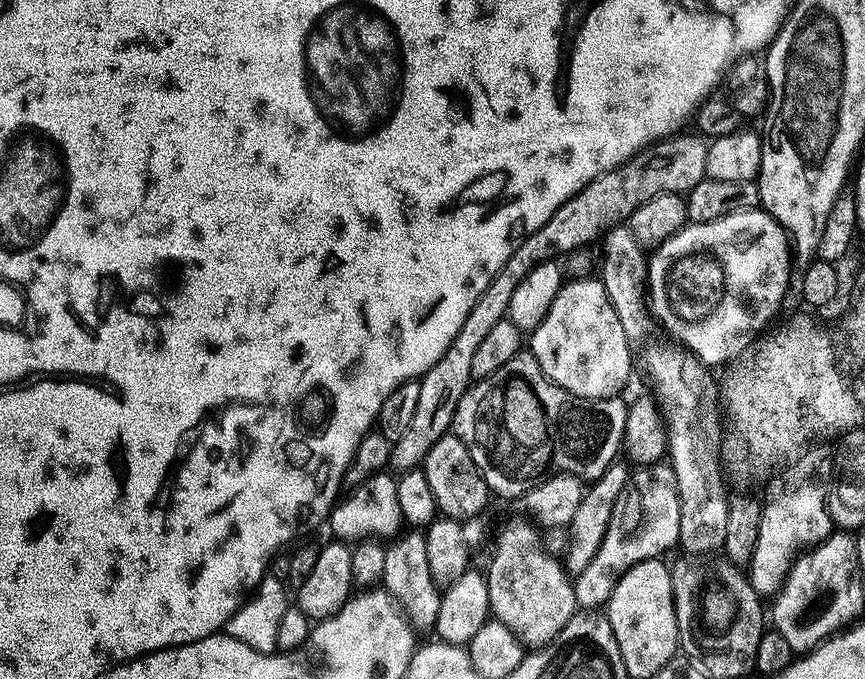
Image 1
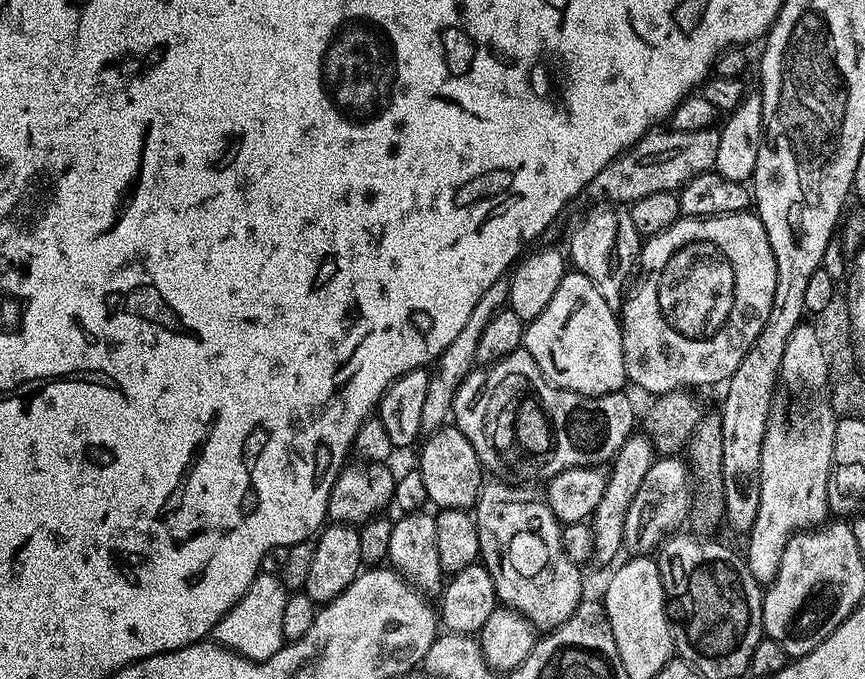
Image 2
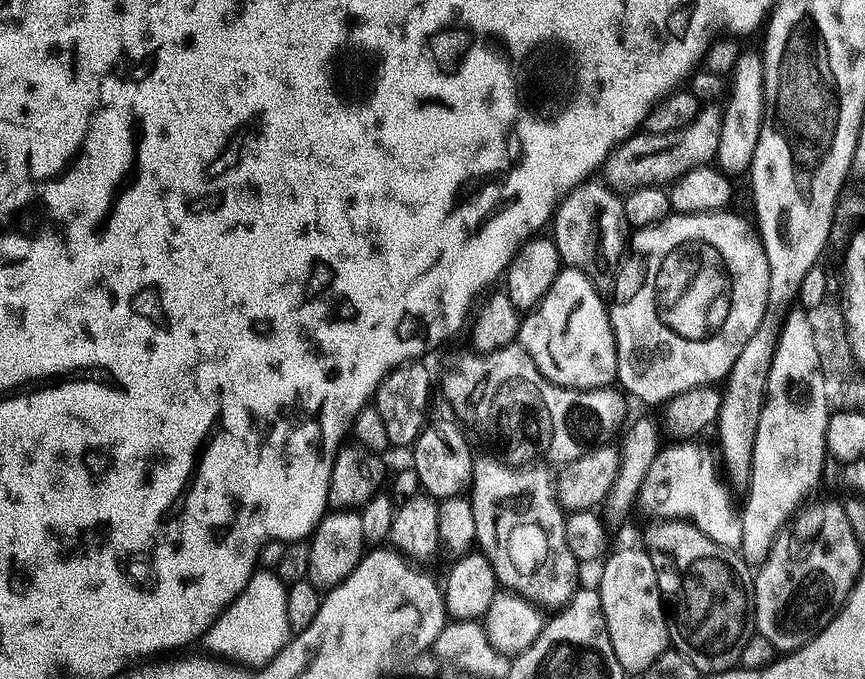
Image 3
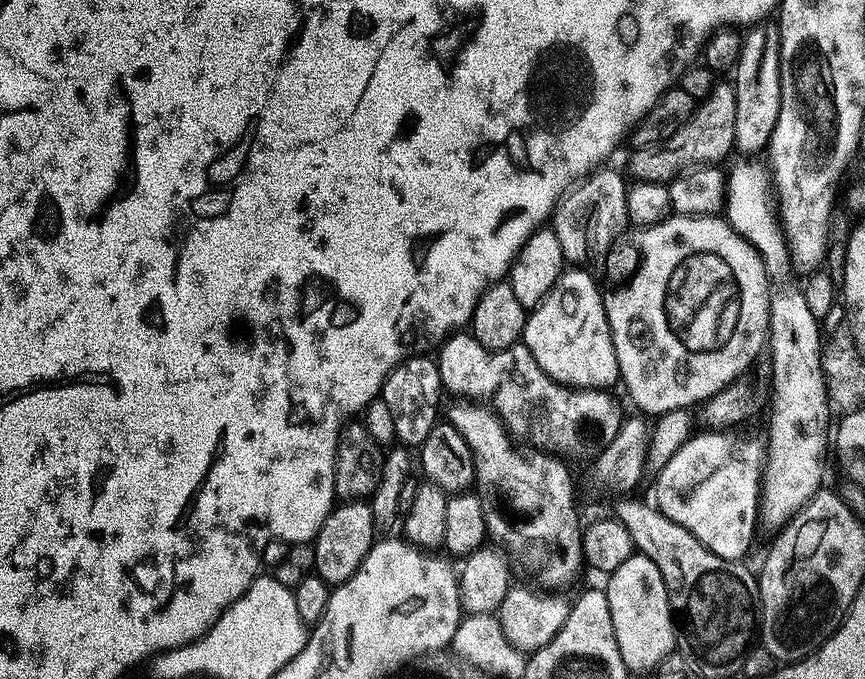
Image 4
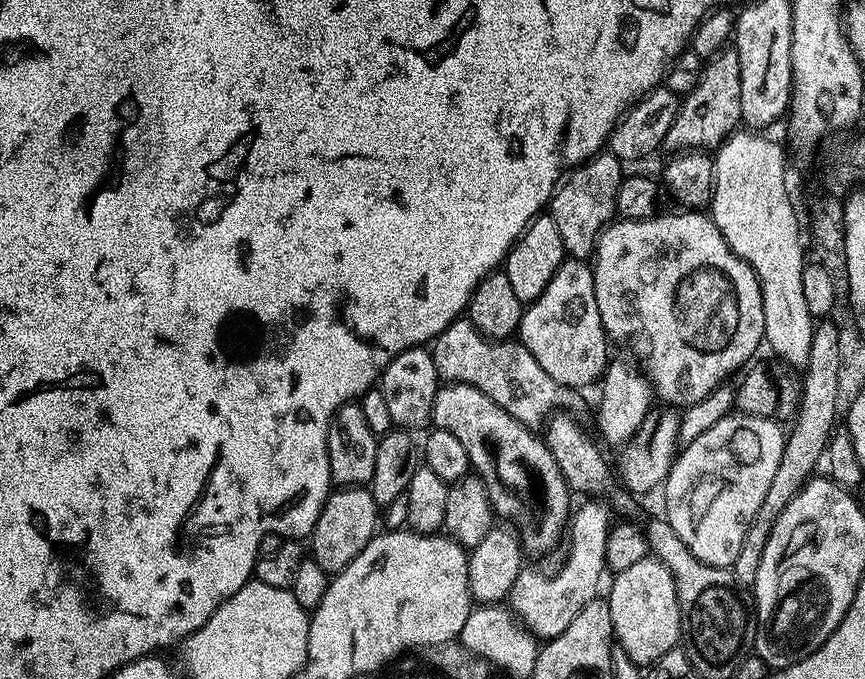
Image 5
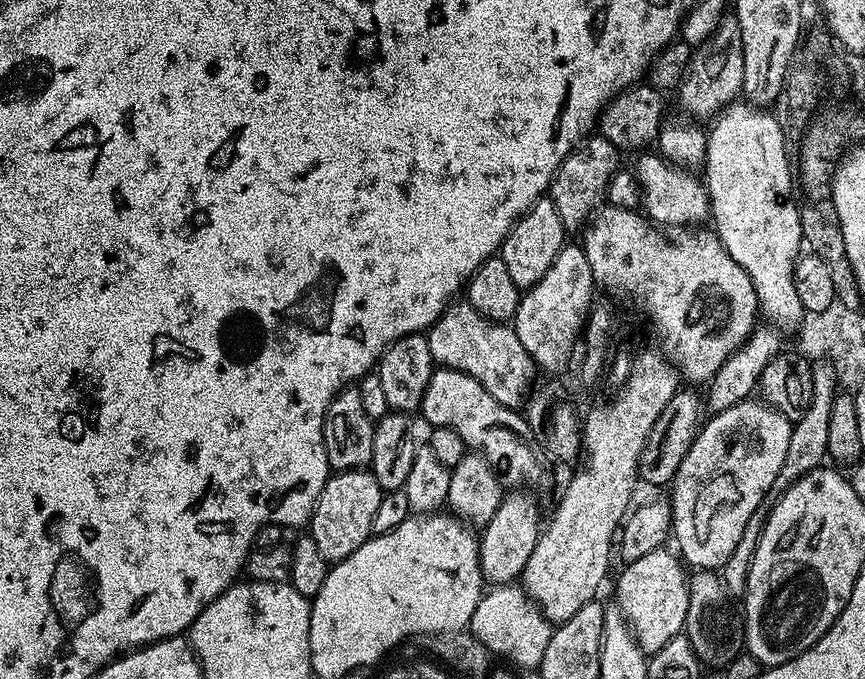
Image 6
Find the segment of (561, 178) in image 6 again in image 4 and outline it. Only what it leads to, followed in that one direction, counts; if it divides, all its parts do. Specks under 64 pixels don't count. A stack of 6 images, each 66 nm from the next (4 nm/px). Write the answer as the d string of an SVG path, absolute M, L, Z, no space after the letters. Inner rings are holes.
M601 167L579 181L557 204L550 220L551 227L555 228L558 234L558 240L562 242L565 261L585 270L605 267L612 243L621 239L622 233L630 224L627 214L629 185L624 184L625 173L615 172L608 167Z

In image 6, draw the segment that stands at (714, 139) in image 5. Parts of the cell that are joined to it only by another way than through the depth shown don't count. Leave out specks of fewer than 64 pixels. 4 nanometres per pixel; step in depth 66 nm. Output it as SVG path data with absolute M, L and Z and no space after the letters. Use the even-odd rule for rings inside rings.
M726 14L718 22L714 34L706 38L691 53L683 80L680 81L678 94L685 113L697 122L708 122L720 115L729 104L733 103L742 92L742 32L738 30L738 18L735 14Z

